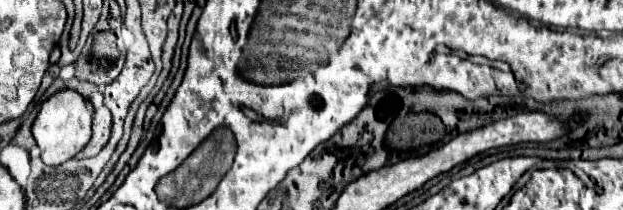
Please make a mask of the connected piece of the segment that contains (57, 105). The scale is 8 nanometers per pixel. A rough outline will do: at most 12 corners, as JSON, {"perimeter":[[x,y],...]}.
{"perimeter":[[75,90],[41,104],[33,138],[47,166],[91,138],[89,102]]}

